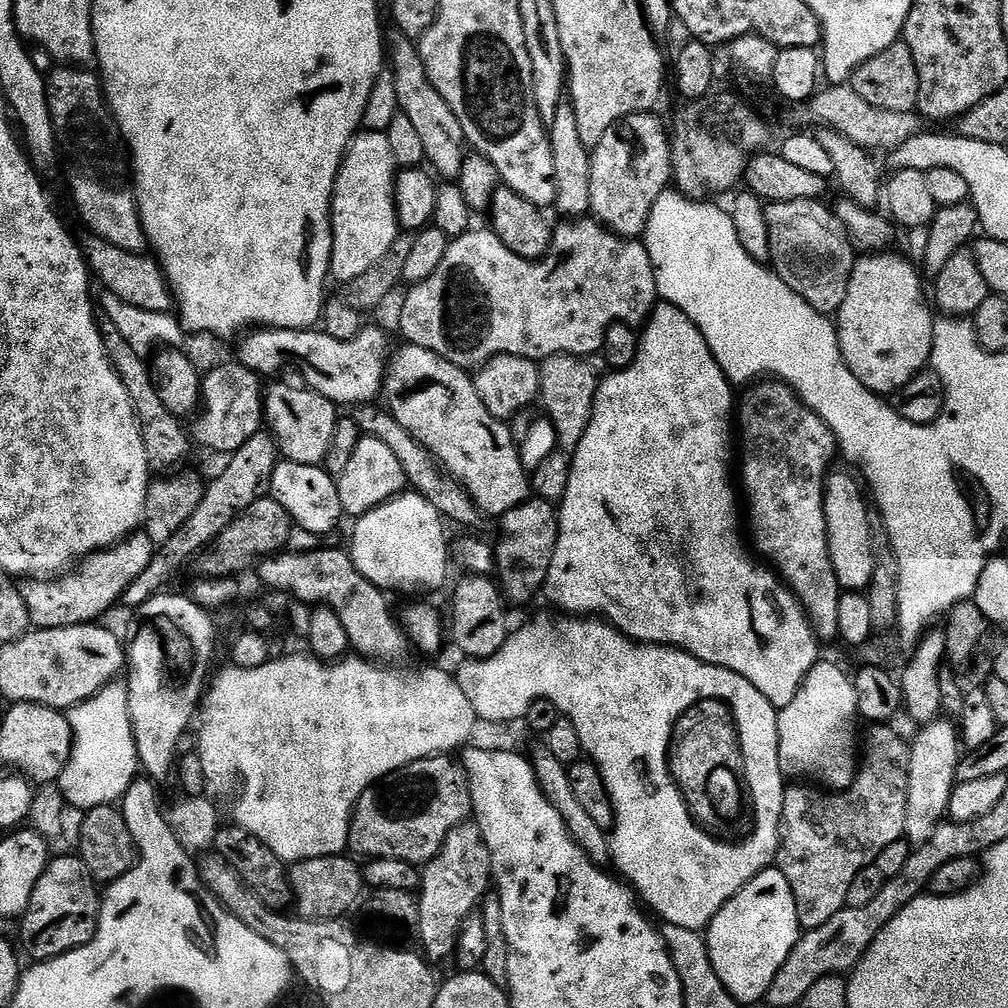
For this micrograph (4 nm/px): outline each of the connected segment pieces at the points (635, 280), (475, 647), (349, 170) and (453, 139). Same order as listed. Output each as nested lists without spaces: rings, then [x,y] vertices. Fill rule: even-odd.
[[[592,218],[573,219],[571,222],[562,224],[564,225],[561,228],[557,227],[553,231],[552,244],[548,248],[548,253],[541,260],[518,258],[518,254],[514,254],[514,250],[507,248],[496,237],[496,233],[491,230],[485,230],[485,232],[470,230],[464,236],[455,237],[449,243],[446,250],[446,258],[442,258],[442,263],[438,265],[438,270],[434,270],[434,274],[430,274],[430,278],[426,278],[426,282],[413,284],[407,289],[399,335],[401,337],[405,336],[403,339],[407,343],[414,346],[422,346],[426,350],[446,358],[456,368],[475,370],[490,358],[501,356],[502,354],[514,354],[537,362],[546,361],[551,356],[595,356],[603,349],[606,330],[610,330],[610,326],[615,324],[643,325],[648,317],[652,315],[652,309],[658,303],[656,275],[645,244],[636,238],[617,236],[616,233],[609,232],[603,224]]]
[[[468,574],[456,584],[452,592],[452,620],[450,616],[450,640],[465,657],[473,660],[489,660],[508,640],[508,612],[504,593],[491,575]]]
[[[361,130],[352,139],[352,145],[344,153],[344,161],[338,170],[338,178],[332,195],[332,267],[331,275],[351,278],[370,270],[382,254],[392,249],[392,244],[398,235],[396,223],[396,190],[394,177],[397,175],[398,166],[394,162],[394,150],[390,146],[387,131],[370,132]]]
[[[393,35],[390,40],[390,71],[394,87],[398,94],[399,111],[415,126],[418,135],[426,149],[426,161],[432,164],[431,171],[437,177],[452,182],[459,177],[462,162],[466,155],[466,141],[462,122],[454,118],[454,110],[446,103],[446,98],[434,90],[430,78],[426,74],[426,66],[420,57],[420,49],[407,36]]]

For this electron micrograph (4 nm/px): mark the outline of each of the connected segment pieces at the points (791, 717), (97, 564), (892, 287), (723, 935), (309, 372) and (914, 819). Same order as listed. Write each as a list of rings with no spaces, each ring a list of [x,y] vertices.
[[[817,662],[807,674],[804,675],[802,686],[794,694],[794,702],[790,702],[790,706],[779,709],[778,712],[778,762],[780,769],[783,770],[785,777],[805,776],[805,781],[815,782],[821,789],[831,790],[834,792],[842,792],[850,787],[856,777],[856,769],[858,767],[858,736],[856,740],[856,720],[860,716],[858,710],[858,694],[856,693],[856,685],[851,675],[847,676],[842,669],[836,664],[824,664],[825,662]]]
[[[137,530],[124,537],[119,544],[105,548],[85,559],[79,566],[59,578],[28,578],[19,585],[19,592],[26,602],[28,619],[36,628],[65,628],[75,624],[99,621],[103,612],[121,603],[126,589],[146,566],[150,566],[154,545],[148,533]]]
[[[864,254],[857,259],[850,274],[850,282],[846,286],[846,298],[842,298],[840,311],[834,316],[842,358],[850,374],[854,374],[854,378],[858,378],[862,386],[881,398],[891,397],[899,388],[906,386],[910,378],[929,367],[932,359],[934,315],[932,316],[929,297],[928,300],[924,297],[924,288],[920,285],[921,273],[917,265],[915,268],[910,261],[892,255]]]
[[[769,866],[760,873],[759,877],[752,880],[718,914],[708,923],[706,939],[708,942],[708,953],[710,962],[728,993],[742,1006],[756,1004],[768,995],[770,982],[774,982],[774,974],[782,970],[782,962],[790,958],[790,950],[800,940],[802,929],[798,922],[798,906],[794,902],[794,894],[790,890],[790,882],[780,873],[780,869]]]
[[[366,326],[350,342],[338,342],[322,330],[303,328],[265,328],[248,330],[239,337],[235,359],[242,366],[268,378],[279,370],[280,364],[292,363],[300,371],[305,385],[322,394],[337,406],[359,406],[373,403],[384,391],[386,357],[389,355],[389,333],[377,326]]]
[[[937,718],[923,725],[919,731],[916,741],[913,739],[910,744],[910,786],[906,798],[906,826],[903,835],[903,839],[912,848],[921,848],[930,842],[934,830],[938,830],[940,823],[947,817],[952,792],[958,787],[956,771],[962,755],[962,741],[957,725],[951,719]]]

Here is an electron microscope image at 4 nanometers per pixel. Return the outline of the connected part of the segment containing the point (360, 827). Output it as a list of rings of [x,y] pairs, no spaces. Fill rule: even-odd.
[[[448,754],[428,756],[397,772],[385,776],[379,784],[368,788],[362,798],[356,803],[356,811],[352,813],[352,825],[348,835],[348,848],[356,851],[357,857],[398,858],[407,864],[423,866],[429,864],[438,854],[442,842],[446,842],[446,834],[459,824],[465,823],[473,815],[472,795],[468,785],[468,775],[464,773],[463,763]]]

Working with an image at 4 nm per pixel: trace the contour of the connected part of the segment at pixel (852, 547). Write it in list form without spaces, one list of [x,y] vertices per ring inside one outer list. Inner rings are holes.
[[[835,472],[824,481],[824,513],[830,562],[844,592],[864,592],[870,582],[870,574],[874,574],[874,550],[870,550],[872,535],[868,517],[870,504],[865,489],[856,485],[854,477],[844,472]]]

